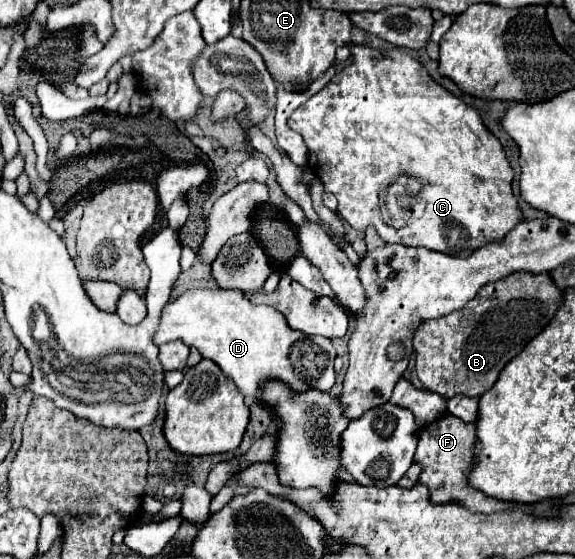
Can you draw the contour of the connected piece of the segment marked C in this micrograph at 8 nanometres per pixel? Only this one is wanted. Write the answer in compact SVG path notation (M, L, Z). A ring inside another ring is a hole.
M351 46L351 52L353 52L353 64L347 66L341 74L335 74L333 80L323 90L313 94L303 106L299 106L287 118L287 126L303 136L303 140L309 148L309 168L325 184L325 192L331 192L337 198L339 214L343 216L343 220L347 224L351 224L355 230L365 230L367 226L375 226L377 234L385 242L421 246L421 248L437 250L437 252L457 256L457 258L467 258L477 248L481 248L489 242L501 242L515 224L523 222L523 214L521 214L521 210L517 206L517 198L513 196L513 190L511 190L513 168L507 162L507 156L505 156L505 150L503 150L501 142L485 128L485 124L483 124L481 116L477 114L477 110L473 110L463 100L455 98L453 94L443 90L439 84L435 84L431 80L431 76L427 74L427 70L423 68L423 64L419 64L407 50L397 50L395 48L391 52L379 52L379 50L365 48L365 46ZM409 178L419 180L417 194L415 194L415 186L409 186ZM389 186L397 186L395 196L385 196Z

